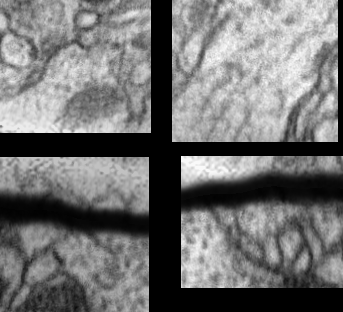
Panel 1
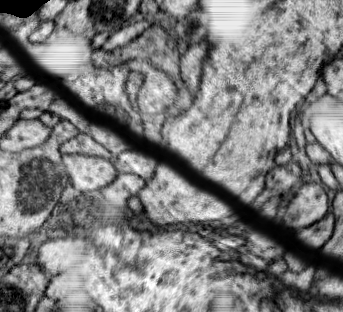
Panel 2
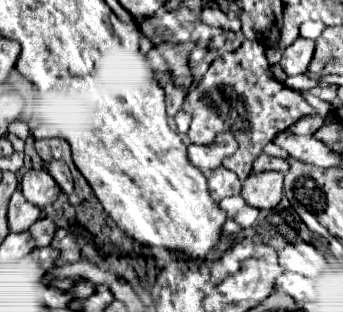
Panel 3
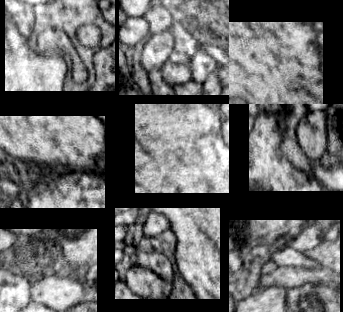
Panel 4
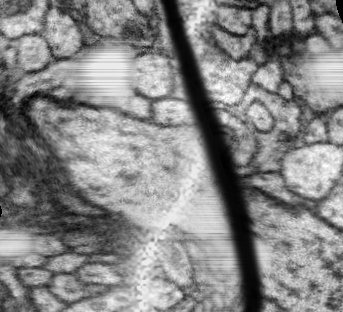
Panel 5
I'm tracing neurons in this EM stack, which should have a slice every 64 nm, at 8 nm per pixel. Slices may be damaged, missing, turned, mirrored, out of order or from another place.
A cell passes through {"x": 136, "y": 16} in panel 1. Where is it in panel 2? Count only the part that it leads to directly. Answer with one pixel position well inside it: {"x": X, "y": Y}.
{"x": 123, "y": 35}

